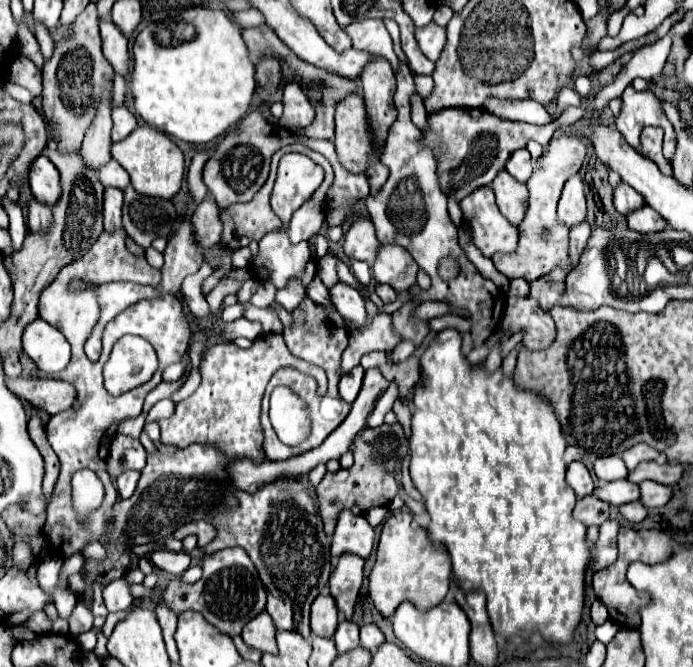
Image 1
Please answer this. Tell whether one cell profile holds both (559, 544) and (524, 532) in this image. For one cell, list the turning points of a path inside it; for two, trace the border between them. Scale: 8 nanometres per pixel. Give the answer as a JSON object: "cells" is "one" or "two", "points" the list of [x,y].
{"cells":"one","points":[[560,532],[543,529]]}

